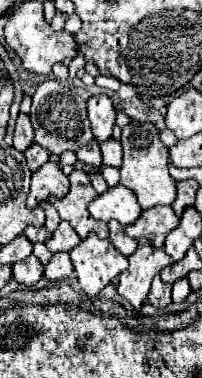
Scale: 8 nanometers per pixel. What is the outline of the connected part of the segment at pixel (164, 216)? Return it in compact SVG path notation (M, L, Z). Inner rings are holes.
M153 207L145 209L139 219L125 227L125 233L133 239L145 237L151 245L163 247L163 241L169 231L173 231L179 225L179 217L175 215L173 207Z

